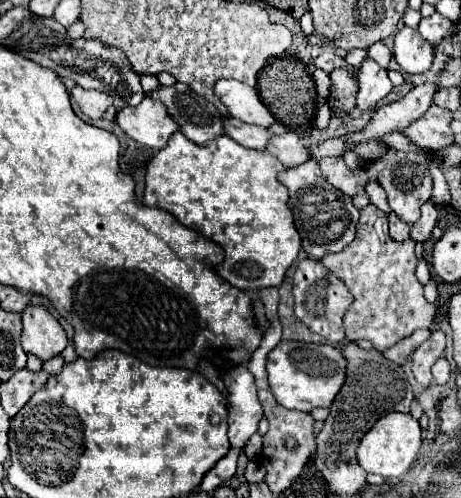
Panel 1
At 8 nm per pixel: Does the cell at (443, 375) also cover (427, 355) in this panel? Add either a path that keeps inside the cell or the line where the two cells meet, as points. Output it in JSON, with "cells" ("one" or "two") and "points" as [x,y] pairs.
{"cells":"two","points":[[432,384],[433,365],[442,356],[444,356]]}

